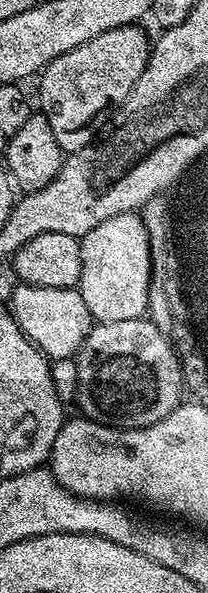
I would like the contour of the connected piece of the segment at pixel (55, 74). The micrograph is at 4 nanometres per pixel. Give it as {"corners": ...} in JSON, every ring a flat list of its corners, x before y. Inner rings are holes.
{"corners":[[131,25,108,29,100,37,92,37,92,41,84,41,84,45,56,57,41,72,40,111,46,115,63,153,78,151,91,142,92,134,86,126,96,122,106,110,121,107,140,73,144,73,152,43,140,28]]}

